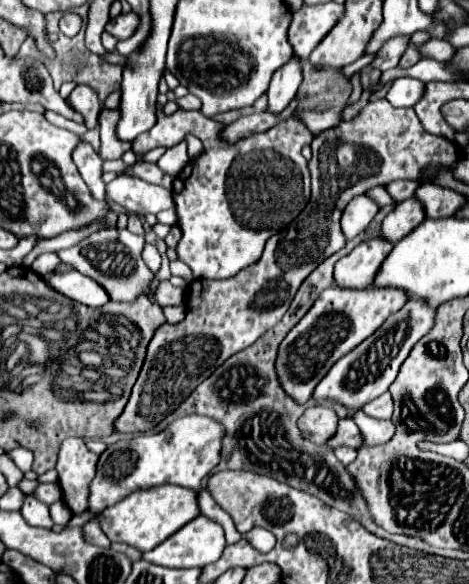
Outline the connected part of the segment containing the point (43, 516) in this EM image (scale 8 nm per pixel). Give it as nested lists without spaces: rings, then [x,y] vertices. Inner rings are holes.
[[[32,495],[26,497],[20,511],[22,511],[22,516],[29,525],[45,529],[52,529],[54,525],[54,521],[52,521],[50,513],[48,513],[48,505],[40,503]]]

